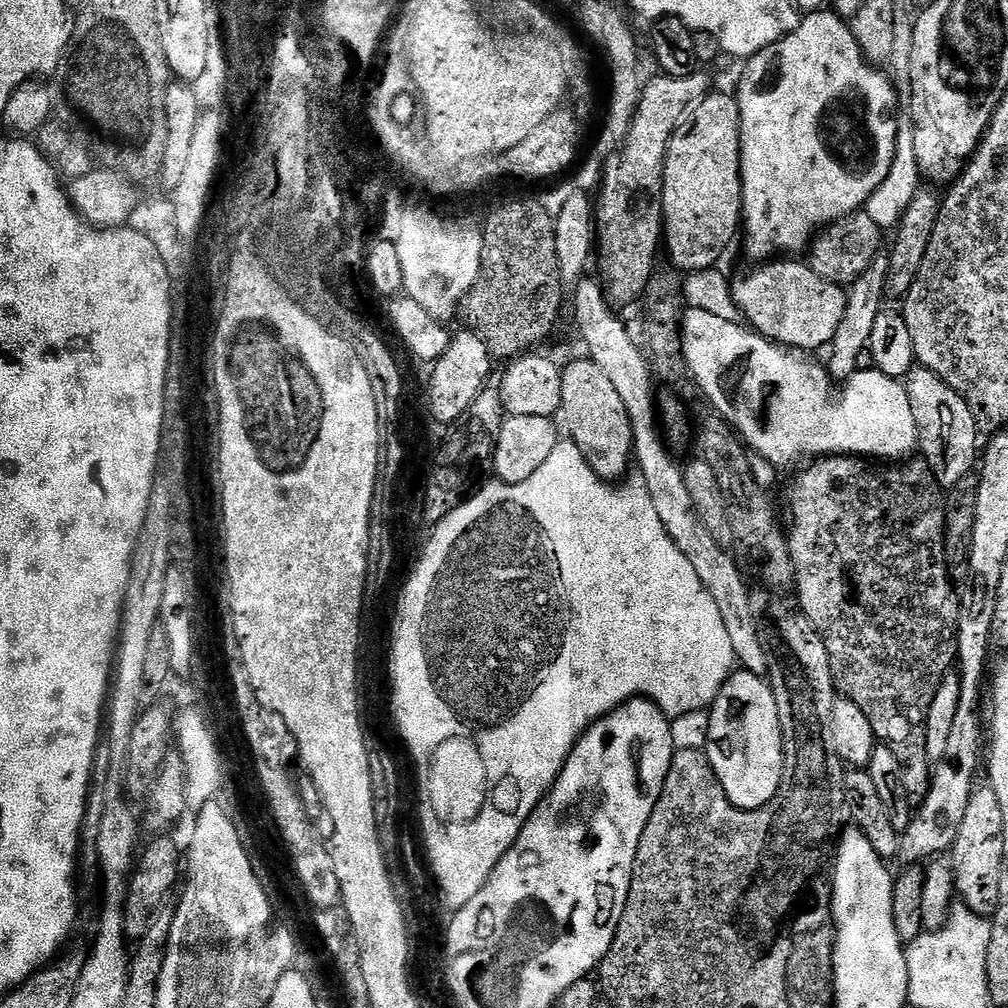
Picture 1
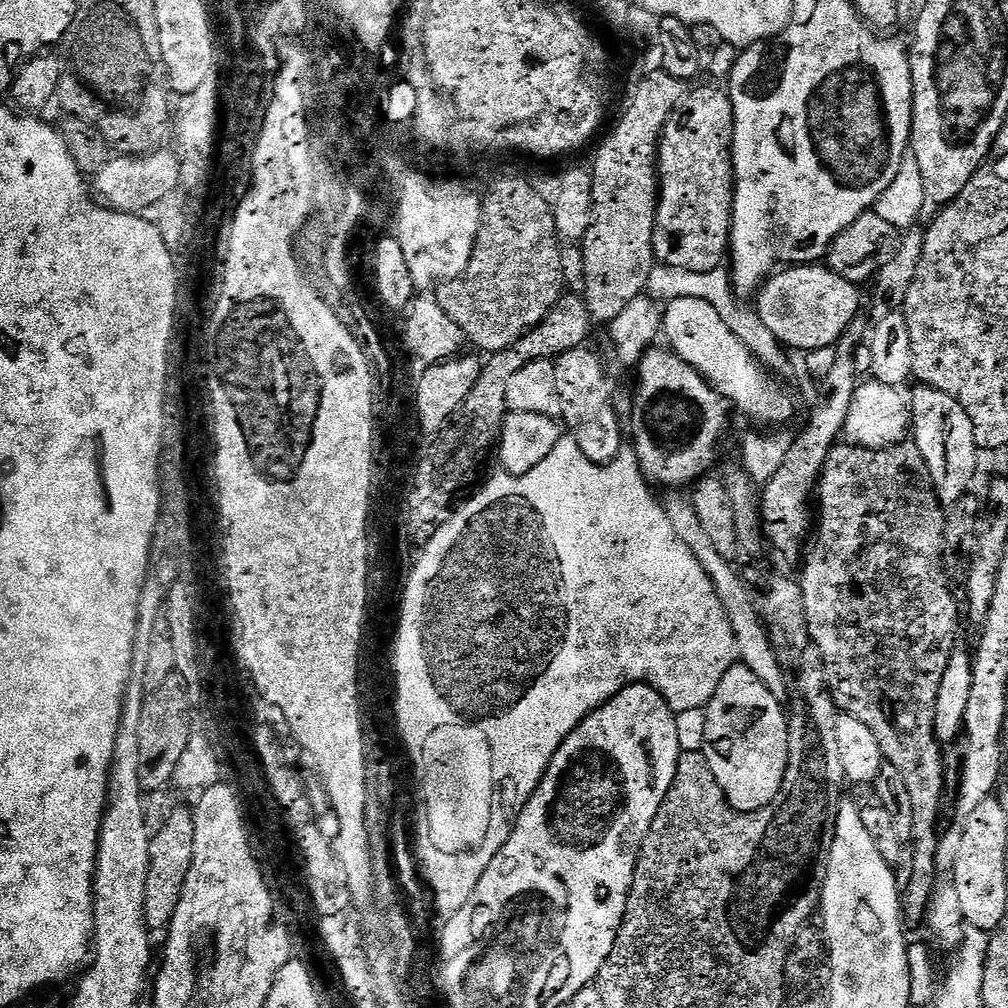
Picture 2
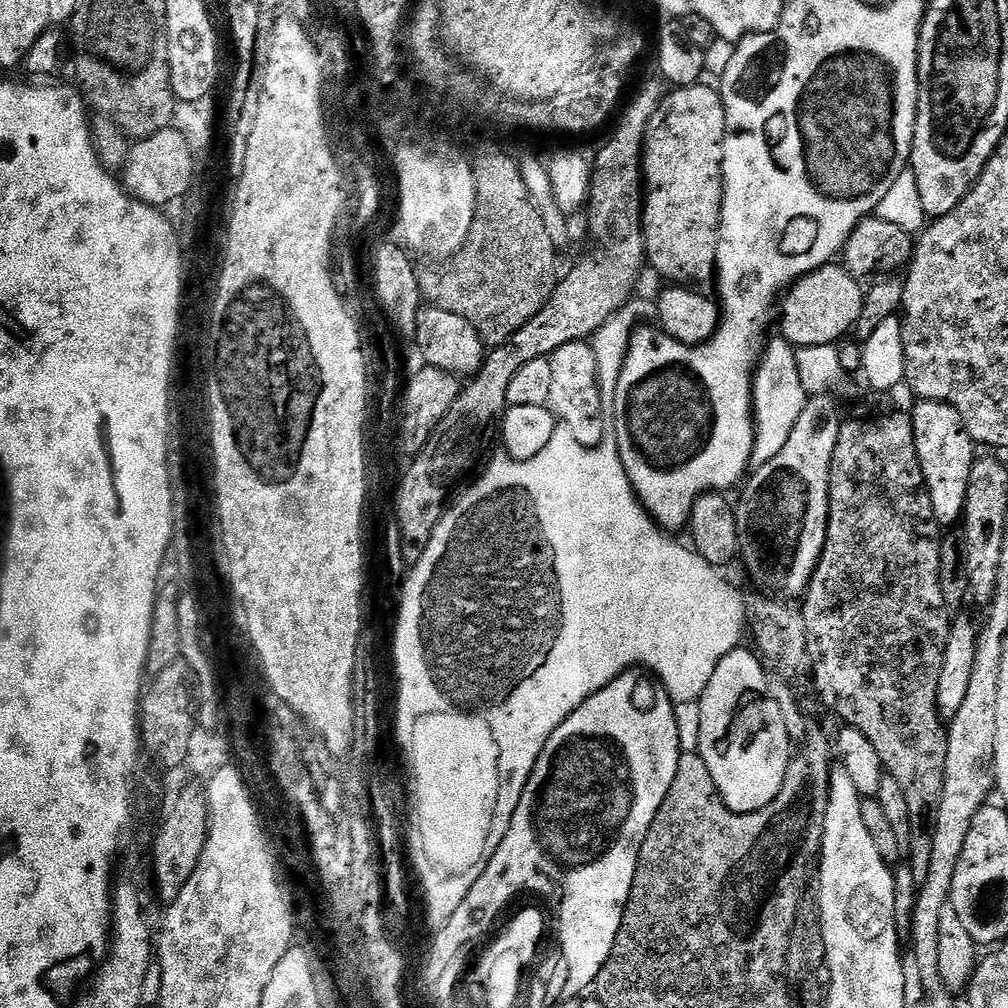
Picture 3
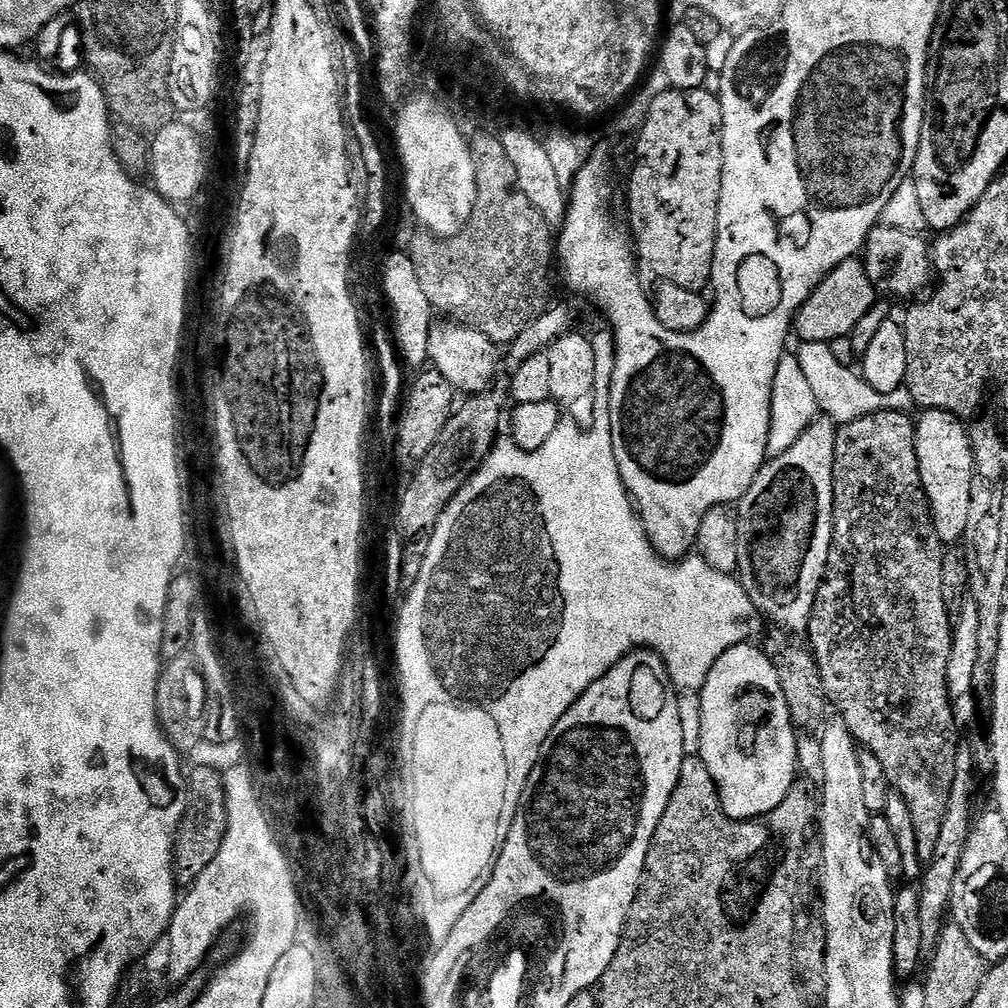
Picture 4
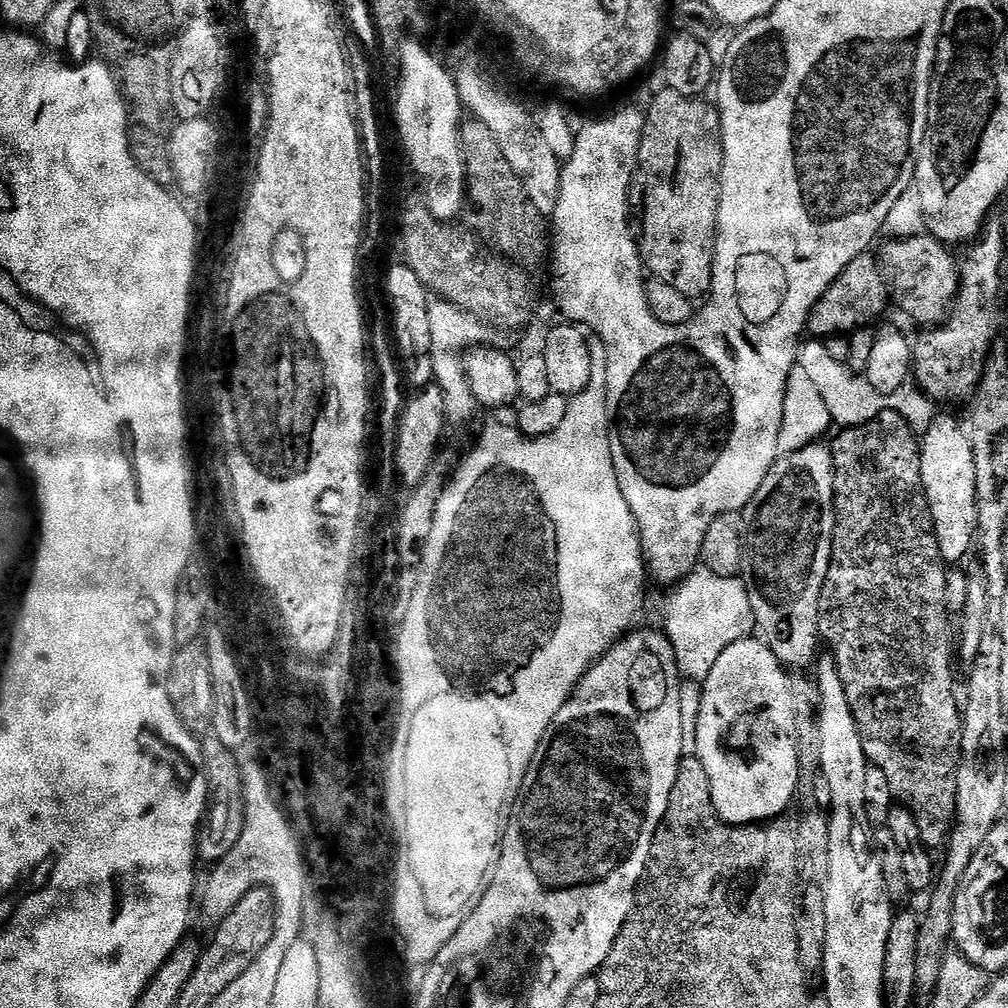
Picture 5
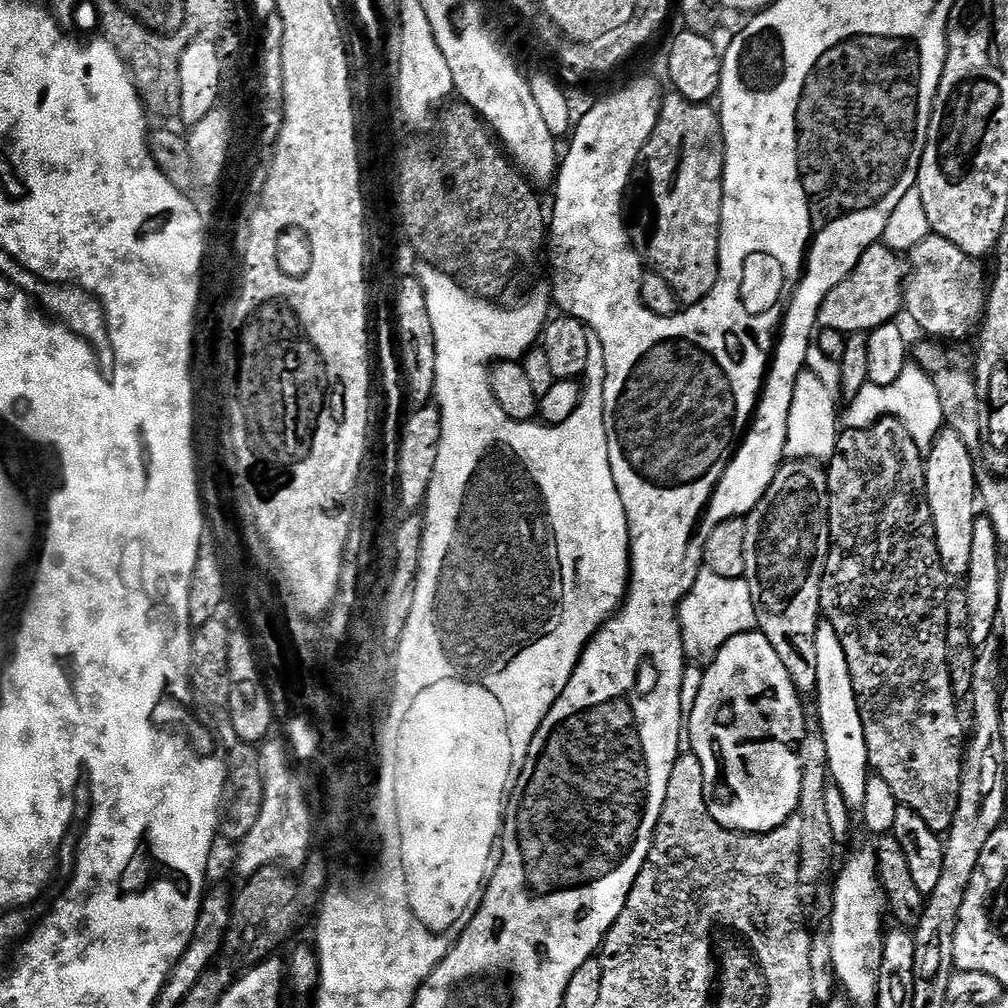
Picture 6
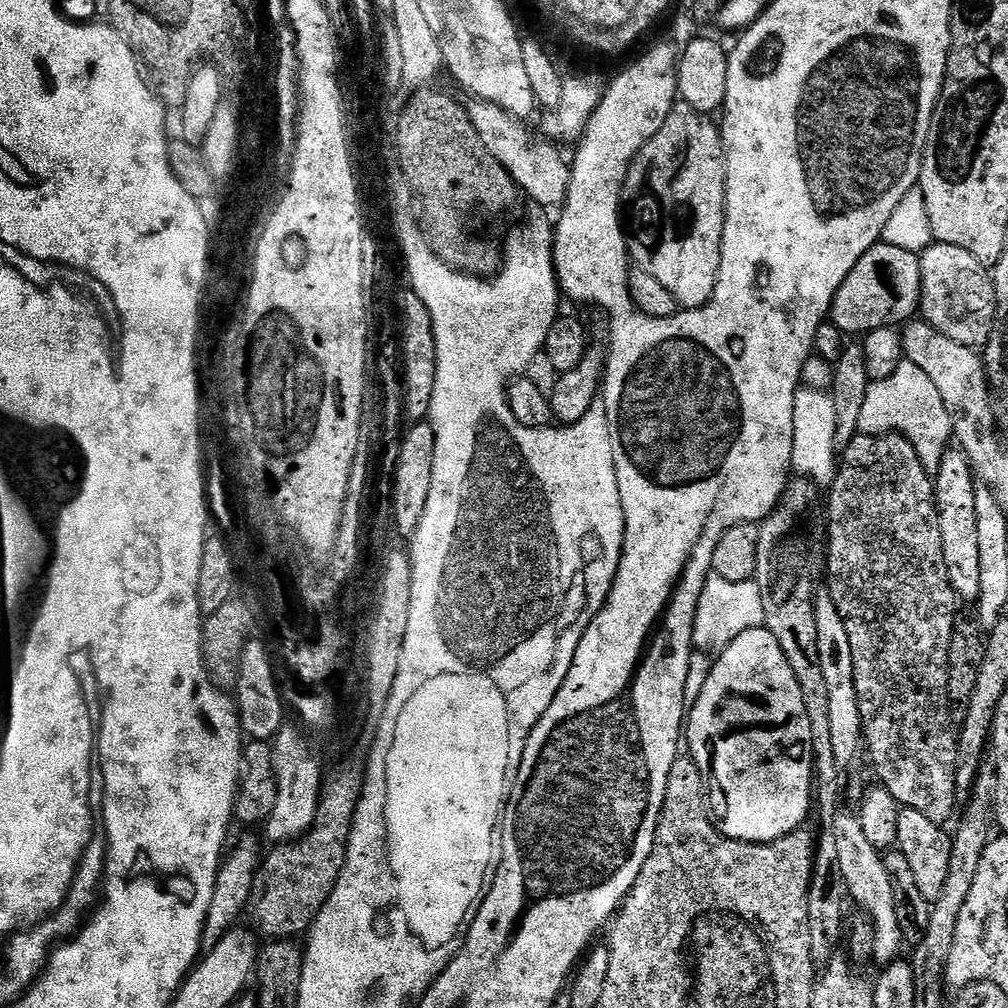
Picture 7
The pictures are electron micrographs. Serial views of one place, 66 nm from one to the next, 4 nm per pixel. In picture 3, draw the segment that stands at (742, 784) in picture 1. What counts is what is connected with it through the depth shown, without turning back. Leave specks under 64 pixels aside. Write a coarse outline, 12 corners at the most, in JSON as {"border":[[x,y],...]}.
{"border":[[735,648],[698,701],[699,754],[731,812],[794,759],[761,657]]}

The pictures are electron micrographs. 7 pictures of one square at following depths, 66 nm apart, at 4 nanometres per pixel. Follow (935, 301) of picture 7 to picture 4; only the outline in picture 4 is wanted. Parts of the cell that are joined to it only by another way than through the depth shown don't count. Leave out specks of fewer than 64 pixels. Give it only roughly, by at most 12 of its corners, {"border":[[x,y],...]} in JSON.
{"border":[[883,226],[862,249],[881,293],[916,298],[933,283],[923,235]]}

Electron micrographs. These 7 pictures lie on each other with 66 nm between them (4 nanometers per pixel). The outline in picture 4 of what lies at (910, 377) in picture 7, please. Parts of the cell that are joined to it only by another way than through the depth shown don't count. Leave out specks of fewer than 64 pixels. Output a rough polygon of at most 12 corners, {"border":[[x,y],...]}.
{"border":[[828,344],[795,356],[819,411],[837,426],[913,407],[907,388],[876,392]]}

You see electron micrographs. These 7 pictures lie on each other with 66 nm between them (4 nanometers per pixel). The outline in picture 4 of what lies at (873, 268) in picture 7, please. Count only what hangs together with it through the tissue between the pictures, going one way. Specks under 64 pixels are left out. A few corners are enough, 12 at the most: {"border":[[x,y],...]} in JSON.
{"border":[[863,259],[842,262],[796,314],[806,344],[850,336],[877,301]]}

